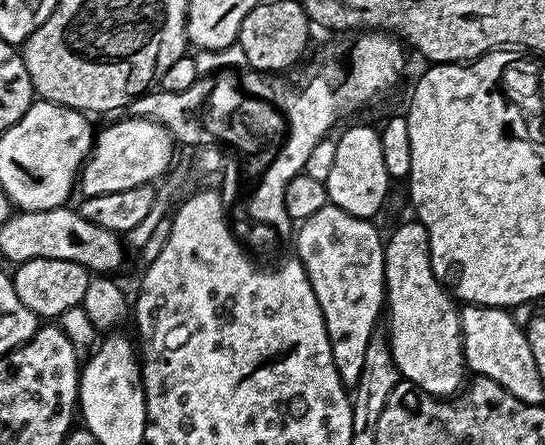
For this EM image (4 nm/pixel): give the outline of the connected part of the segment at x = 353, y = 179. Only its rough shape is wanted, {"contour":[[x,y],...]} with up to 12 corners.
{"contour":[[353,125],[336,142],[330,202],[376,218],[391,184],[380,132]]}

